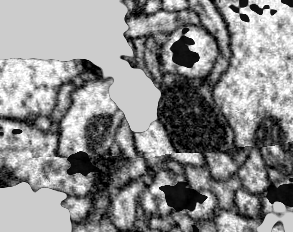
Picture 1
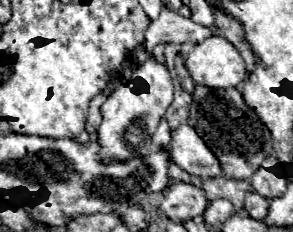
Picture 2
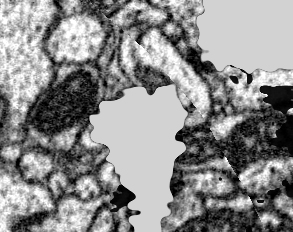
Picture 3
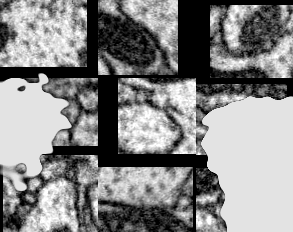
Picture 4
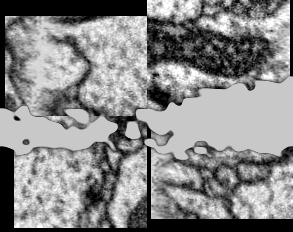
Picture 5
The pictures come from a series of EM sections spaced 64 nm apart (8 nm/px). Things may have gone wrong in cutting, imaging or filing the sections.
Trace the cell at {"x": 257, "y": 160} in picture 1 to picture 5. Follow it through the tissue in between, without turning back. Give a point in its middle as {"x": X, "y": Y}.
{"x": 248, "y": 172}

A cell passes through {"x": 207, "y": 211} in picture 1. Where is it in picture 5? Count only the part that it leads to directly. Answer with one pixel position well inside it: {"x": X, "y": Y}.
{"x": 214, "y": 188}

